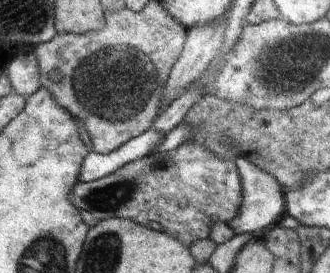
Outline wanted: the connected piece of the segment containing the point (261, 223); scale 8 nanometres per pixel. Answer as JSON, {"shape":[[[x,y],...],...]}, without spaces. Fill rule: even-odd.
{"shape":[[[236,158],[234,162],[237,165],[242,182],[242,201],[238,213],[225,224],[235,232],[236,236],[274,227],[280,221],[280,217],[285,215],[285,190],[273,175],[270,175],[266,170],[260,169],[251,161]]]}

